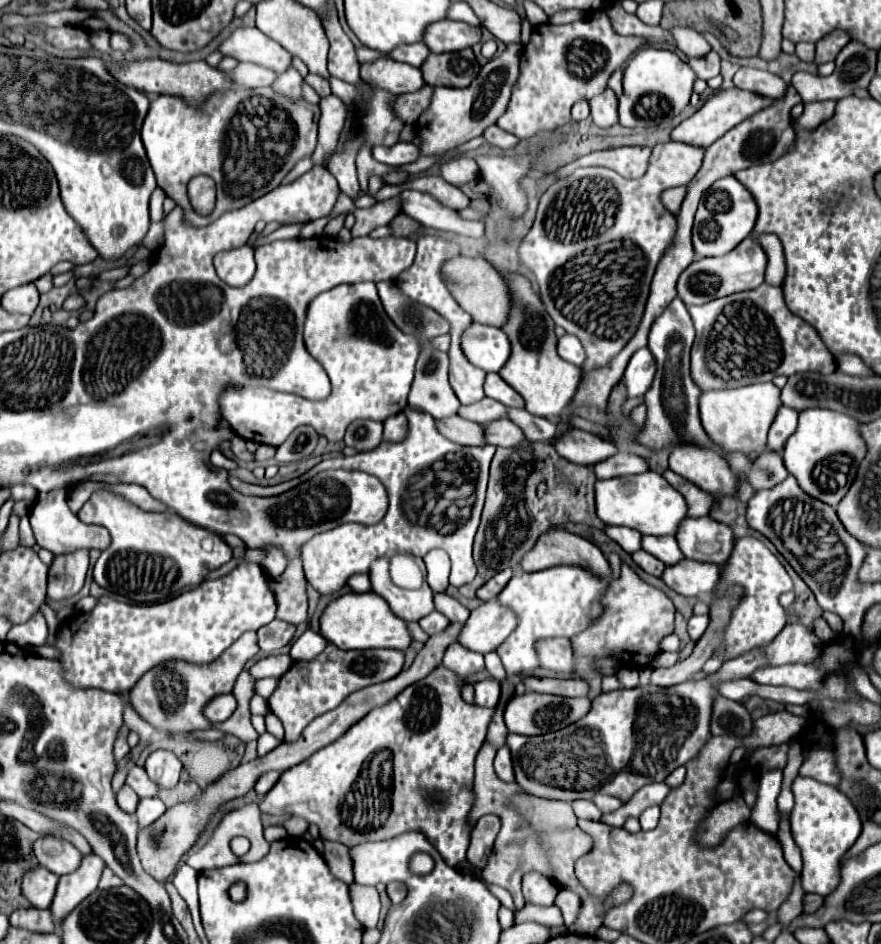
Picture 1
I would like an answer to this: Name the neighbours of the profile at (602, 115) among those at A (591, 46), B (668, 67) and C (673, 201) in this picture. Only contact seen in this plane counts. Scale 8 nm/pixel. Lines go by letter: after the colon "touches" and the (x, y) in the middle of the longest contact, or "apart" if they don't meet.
A: touches (598, 94)
B: touches (618, 110)
C: apart

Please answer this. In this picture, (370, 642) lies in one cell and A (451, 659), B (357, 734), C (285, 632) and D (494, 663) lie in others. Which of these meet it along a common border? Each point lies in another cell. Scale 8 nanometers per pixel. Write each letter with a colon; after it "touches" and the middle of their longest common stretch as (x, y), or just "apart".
A: apart
B: apart
C: apart
D: apart

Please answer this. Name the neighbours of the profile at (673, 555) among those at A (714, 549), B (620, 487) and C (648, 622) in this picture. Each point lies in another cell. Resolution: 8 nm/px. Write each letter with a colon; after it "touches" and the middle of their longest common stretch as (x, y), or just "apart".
A: touches (679, 546)
B: touches (658, 535)
C: apart

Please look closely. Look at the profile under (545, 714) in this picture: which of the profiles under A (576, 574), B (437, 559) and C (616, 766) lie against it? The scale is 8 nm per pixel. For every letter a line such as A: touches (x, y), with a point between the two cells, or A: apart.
A: touches (503, 713)
B: apart
C: touches (554, 731)

